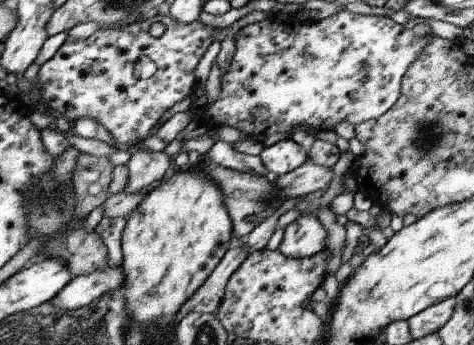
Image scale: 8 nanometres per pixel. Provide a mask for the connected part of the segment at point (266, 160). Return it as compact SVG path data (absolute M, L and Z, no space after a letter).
M287 138L263 148L259 157L263 166L275 177L299 167L307 159L307 152L291 138Z

